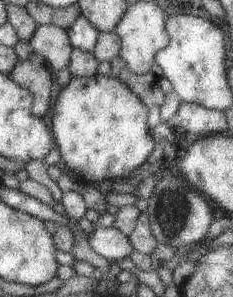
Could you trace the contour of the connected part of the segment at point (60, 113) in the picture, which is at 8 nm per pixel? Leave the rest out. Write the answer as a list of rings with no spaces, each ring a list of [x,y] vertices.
[[[112,75],[74,77],[61,88],[50,120],[62,160],[76,180],[92,183],[124,181],[154,150],[146,124],[148,108],[132,89]]]

